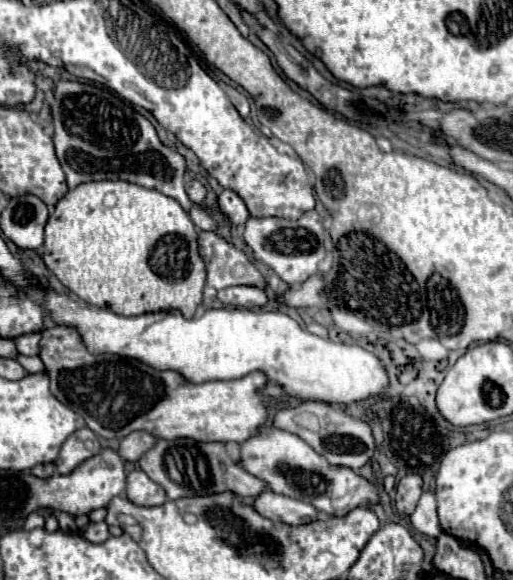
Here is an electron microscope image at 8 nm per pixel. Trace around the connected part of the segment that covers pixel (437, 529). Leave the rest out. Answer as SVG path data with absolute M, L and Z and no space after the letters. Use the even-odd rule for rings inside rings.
M432 491L422 493L416 511L410 515L410 523L428 537L438 537L442 533L438 515L436 515L436 497Z

